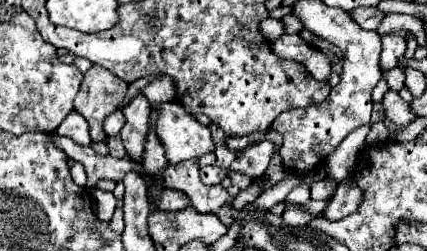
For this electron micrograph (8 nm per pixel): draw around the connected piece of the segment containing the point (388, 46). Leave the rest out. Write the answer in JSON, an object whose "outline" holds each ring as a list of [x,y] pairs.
{"outline":[[[388,33],[382,37],[382,57],[380,65],[382,69],[392,69],[398,65],[398,57],[402,57],[406,51],[406,39],[400,33]]]}

